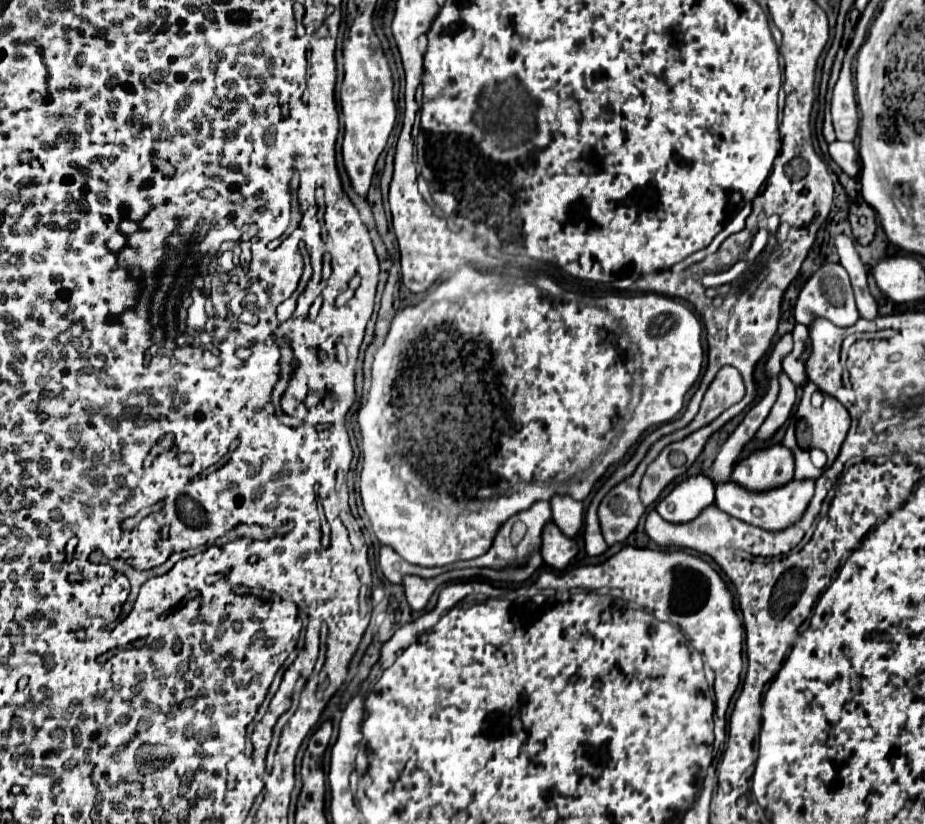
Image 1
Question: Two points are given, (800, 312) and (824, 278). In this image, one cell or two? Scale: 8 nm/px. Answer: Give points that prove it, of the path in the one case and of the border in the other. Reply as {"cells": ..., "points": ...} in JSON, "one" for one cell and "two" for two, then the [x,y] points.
{"cells":"one","points":[[804,294]]}

